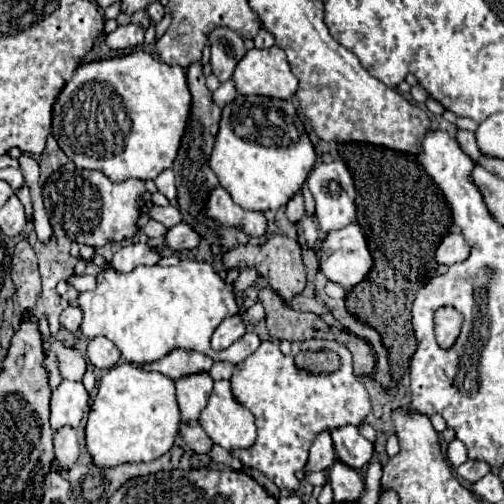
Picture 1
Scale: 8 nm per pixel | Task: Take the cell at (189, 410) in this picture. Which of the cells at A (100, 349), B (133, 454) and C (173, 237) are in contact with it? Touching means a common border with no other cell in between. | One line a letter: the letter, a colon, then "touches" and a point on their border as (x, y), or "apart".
A: apart
B: touches (176, 400)
C: apart

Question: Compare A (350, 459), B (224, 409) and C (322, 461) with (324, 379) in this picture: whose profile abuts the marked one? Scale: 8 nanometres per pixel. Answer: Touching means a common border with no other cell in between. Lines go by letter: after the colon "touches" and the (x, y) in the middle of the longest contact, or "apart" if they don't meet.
A: touches (345, 424)
B: touches (249, 411)
C: touches (310, 447)

